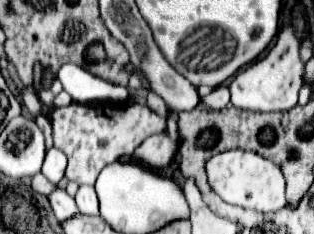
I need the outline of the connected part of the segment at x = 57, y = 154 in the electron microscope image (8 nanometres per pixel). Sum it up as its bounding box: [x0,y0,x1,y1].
[43,147,67,183]

